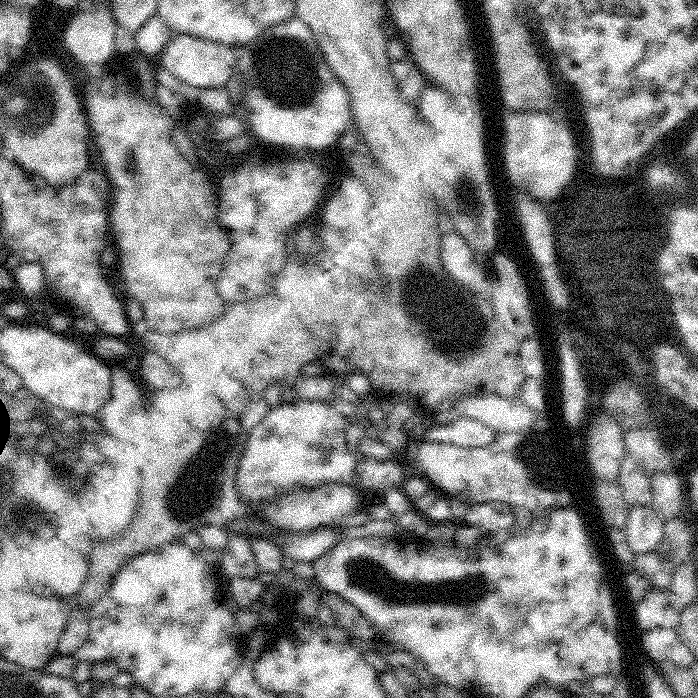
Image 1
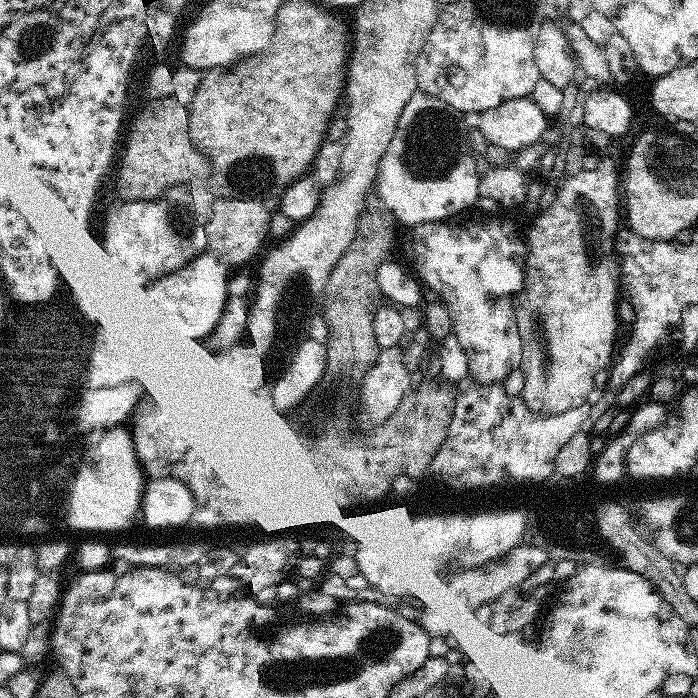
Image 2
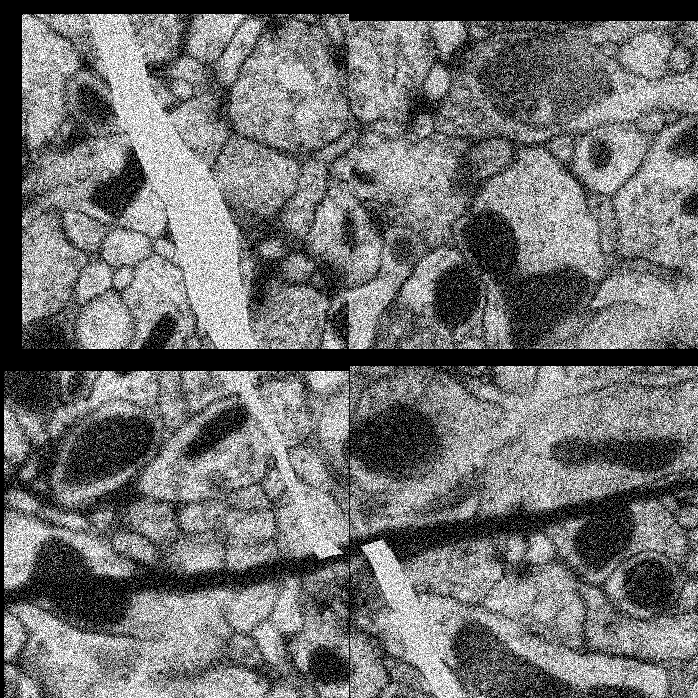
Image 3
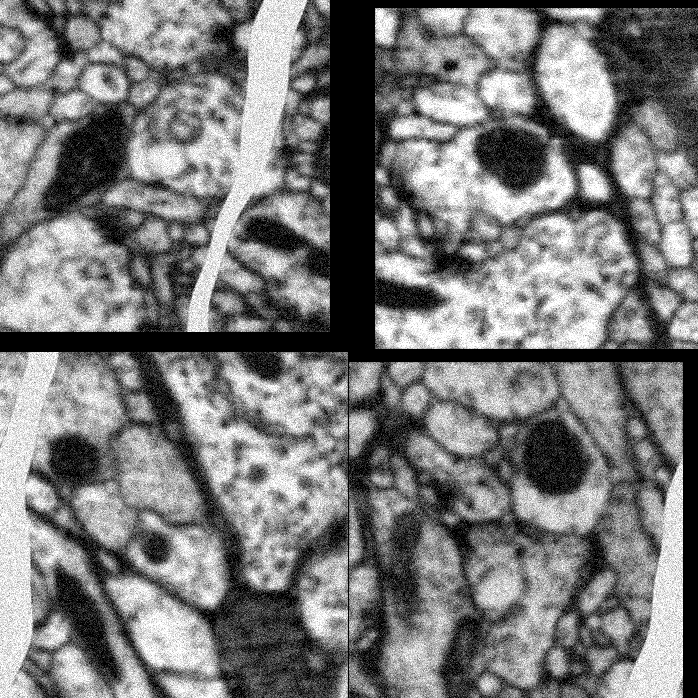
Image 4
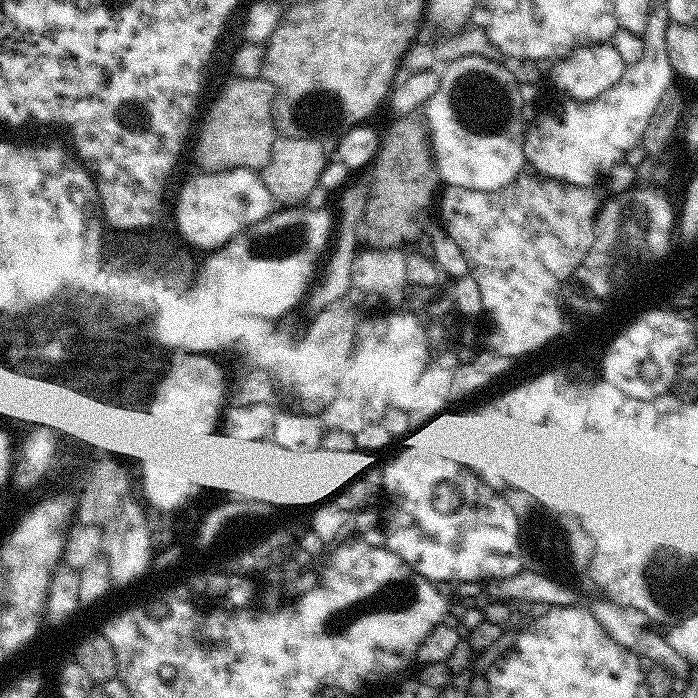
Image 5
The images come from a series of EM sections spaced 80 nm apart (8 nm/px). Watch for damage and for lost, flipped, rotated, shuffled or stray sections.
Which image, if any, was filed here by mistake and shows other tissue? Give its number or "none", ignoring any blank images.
3

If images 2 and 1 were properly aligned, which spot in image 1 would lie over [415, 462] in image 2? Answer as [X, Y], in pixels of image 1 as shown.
[344, 347]

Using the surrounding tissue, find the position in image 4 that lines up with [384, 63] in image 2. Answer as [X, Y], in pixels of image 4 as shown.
[587, 368]

